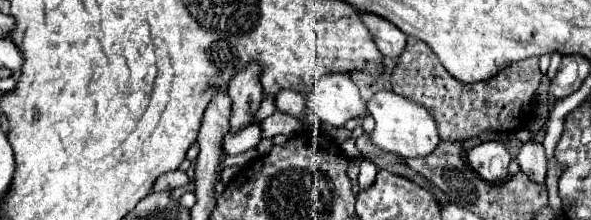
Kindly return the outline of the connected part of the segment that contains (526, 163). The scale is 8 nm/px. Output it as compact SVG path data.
M536 141L524 143L520 147L520 151L518 151L516 163L520 165L520 171L528 175L530 181L536 181L536 183L544 183L546 181L548 163L546 163L546 155L544 155L542 143L536 143Z

